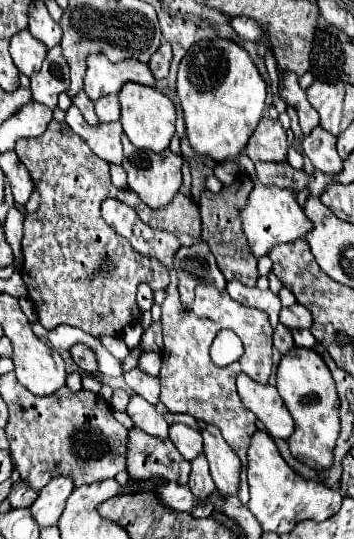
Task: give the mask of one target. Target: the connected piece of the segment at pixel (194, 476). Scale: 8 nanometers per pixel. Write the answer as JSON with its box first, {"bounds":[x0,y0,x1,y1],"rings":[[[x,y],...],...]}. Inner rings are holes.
{"bounds":[189,455,215,499],"rings":[[[199,455],[197,459],[191,461],[191,477],[189,477],[189,487],[197,499],[207,499],[215,491],[215,483],[209,473],[209,463],[205,455]]]}

